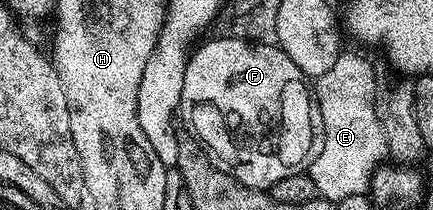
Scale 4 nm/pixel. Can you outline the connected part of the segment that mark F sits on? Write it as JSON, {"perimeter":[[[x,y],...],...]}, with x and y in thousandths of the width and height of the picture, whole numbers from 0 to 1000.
{"perimeter":[[[483,186],[473,210],[469,205],[439,257],[436,305],[423,348],[423,443],[418,448],[418,505],[413,514],[416,581],[427,581],[420,590],[453,643],[455,676],[490,743],[501,790],[543,838],[552,862],[561,862],[561,881],[619,900],[630,890],[635,862],[647,862],[651,843],[688,829],[707,790],[709,762],[727,700],[727,548],[718,524],[716,419],[714,433],[704,419],[709,362],[686,324],[681,290],[672,290],[672,271],[663,271],[663,252],[654,252],[649,229],[628,200],[621,200],[621,210],[573,205],[566,186]]]}

